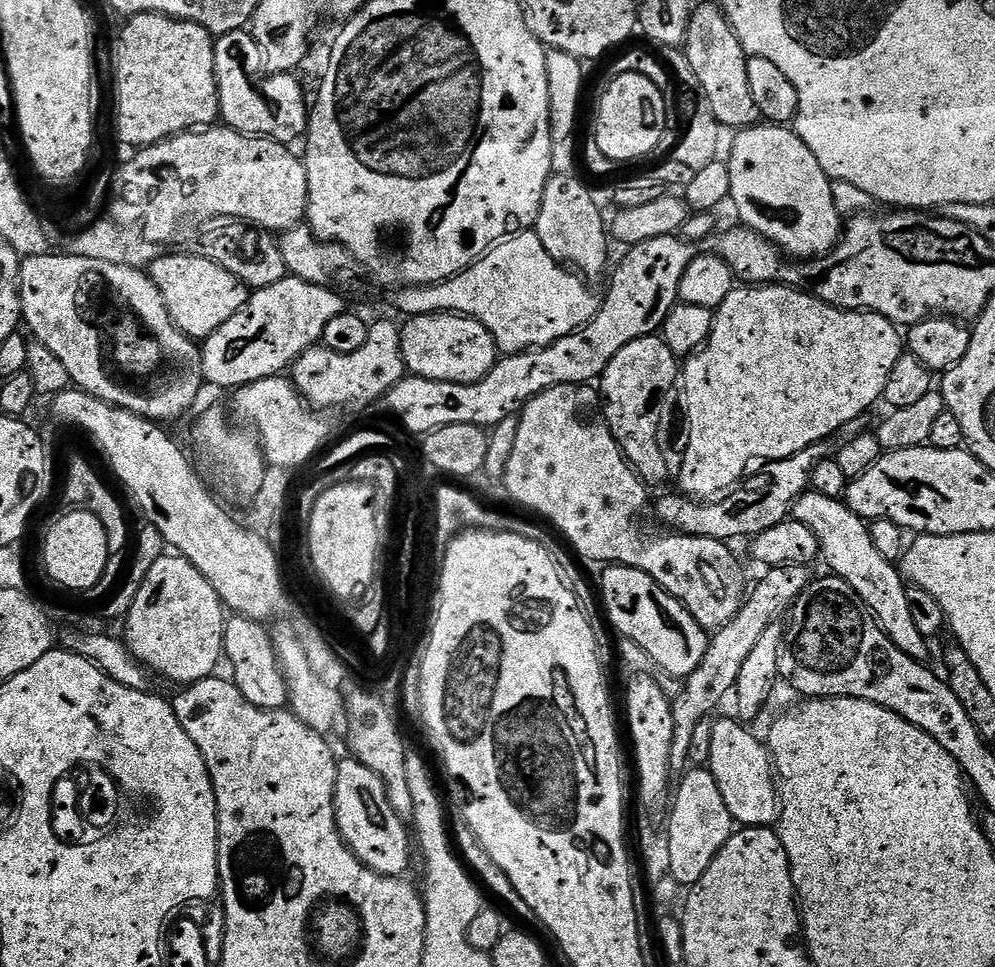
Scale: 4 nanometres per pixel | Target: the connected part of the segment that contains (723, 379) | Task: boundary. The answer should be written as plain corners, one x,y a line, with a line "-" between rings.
761,284
759,286
736,286
712,317
712,333
708,335
708,343
699,352
687,357
682,364
682,388
684,384
684,412
688,415
688,445
684,448
684,461
680,464
679,491
686,497
697,501
707,501
719,497
729,490
735,489
738,482
746,476
744,467
751,460
771,462
785,460
811,444
827,441
828,436
835,437
846,422
861,419
867,408
872,408
883,397
886,390
886,378
890,378
890,370
894,370
894,362
902,355
902,332
897,325
877,312
863,310
845,310
835,308
822,302
810,292
786,284

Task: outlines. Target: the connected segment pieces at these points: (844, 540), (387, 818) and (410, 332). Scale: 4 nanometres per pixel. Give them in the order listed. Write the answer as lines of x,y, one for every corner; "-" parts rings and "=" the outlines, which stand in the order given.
811,490
804,493
792,508
791,519
802,522
813,534
820,545
820,556
828,563
827,571
839,576
853,588
856,596
864,603
865,608
876,617
876,623
910,658
924,662
930,656
929,641
918,634
918,626
910,615
910,602
906,598
908,588
897,565
893,561
882,558
868,533
869,525
858,514
848,509
843,499
826,498
826,494
818,494
=
355,758
347,759
341,759
336,765
336,825
340,837
360,863
370,870
383,876
403,877
412,860
412,852
414,856
414,840
409,825
407,828
405,817
390,806
382,778
=
446,312
411,317
400,329
400,345
405,369
411,375
438,382
473,384
486,378
498,359
494,338
482,322

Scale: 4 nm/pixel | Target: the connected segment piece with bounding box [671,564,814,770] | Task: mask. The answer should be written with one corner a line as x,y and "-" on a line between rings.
787,564
781,568
768,568
765,576
756,584
756,589
747,593
746,599
740,605
738,614
729,624
724,625
709,639
708,649
698,662
695,670
683,681
684,689
671,701
672,717
674,718
674,740
672,742
672,766
680,770
688,760
688,751
696,740
696,731
700,728
700,720
704,720
724,699
729,699
730,693
738,682
738,674
742,670
742,662
750,658
750,650
758,646
758,638
766,634
770,625
781,619
780,615
787,613
796,603
814,576
810,574
809,565

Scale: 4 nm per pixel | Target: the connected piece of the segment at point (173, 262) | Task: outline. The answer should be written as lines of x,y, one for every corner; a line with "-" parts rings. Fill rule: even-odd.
176,252
173,256
160,256
150,267
150,275
154,286
162,294
166,302
166,310
170,318
187,336
197,342
208,339
214,330
218,330
248,301
250,289
243,284
230,270
218,266
205,256
193,254
187,256
184,252

